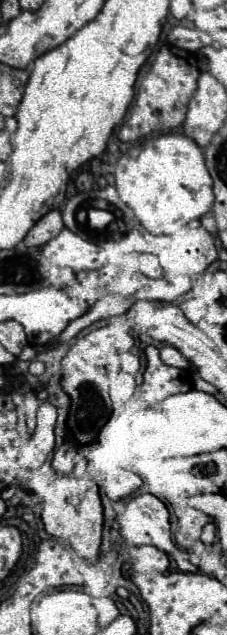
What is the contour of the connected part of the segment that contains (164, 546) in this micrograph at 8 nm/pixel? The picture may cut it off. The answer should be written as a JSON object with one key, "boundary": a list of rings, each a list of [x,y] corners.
{"boundary":[[[138,493],[124,507],[120,519],[120,535],[128,545],[154,545],[168,555],[176,551],[170,533],[170,513],[152,493]]]}

